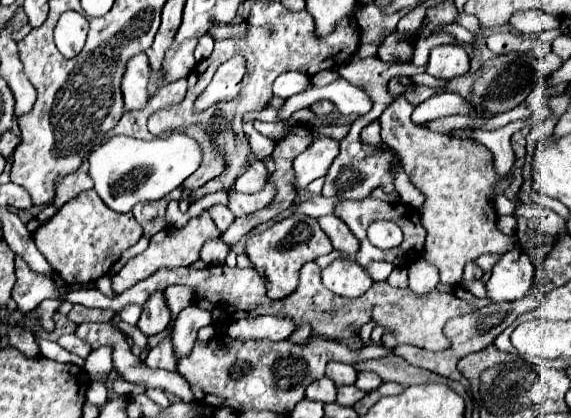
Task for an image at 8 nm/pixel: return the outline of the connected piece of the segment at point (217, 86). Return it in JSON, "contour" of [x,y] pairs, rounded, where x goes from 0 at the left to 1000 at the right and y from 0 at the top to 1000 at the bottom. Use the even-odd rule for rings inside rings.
{"contour":[[[413,129],[403,144],[396,144],[382,163],[382,177],[375,177],[359,218],[343,237],[340,261],[361,263],[384,244],[413,234],[413,225],[420,220],[420,196],[427,177],[431,177],[427,134]]]}

